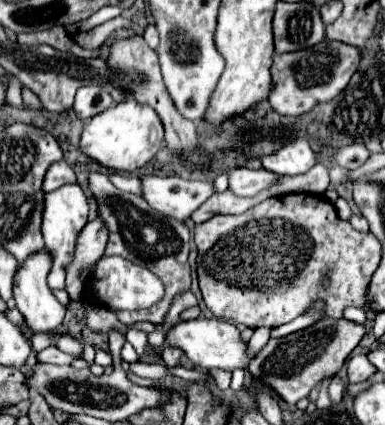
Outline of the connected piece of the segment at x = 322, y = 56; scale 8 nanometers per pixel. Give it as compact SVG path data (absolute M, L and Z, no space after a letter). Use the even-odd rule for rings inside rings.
M324 39L314 49L300 49L294 53L276 53L272 63L272 91L268 101L274 111L282 115L302 115L314 109L314 105L332 101L350 83L362 61L360 49L342 41Z

